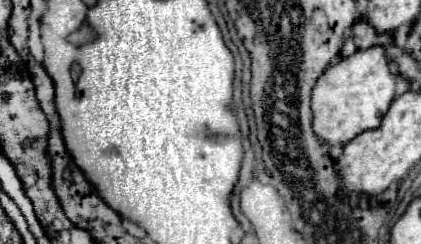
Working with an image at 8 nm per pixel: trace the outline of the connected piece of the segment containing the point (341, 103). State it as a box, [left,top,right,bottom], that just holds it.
[311,46,395,148]

